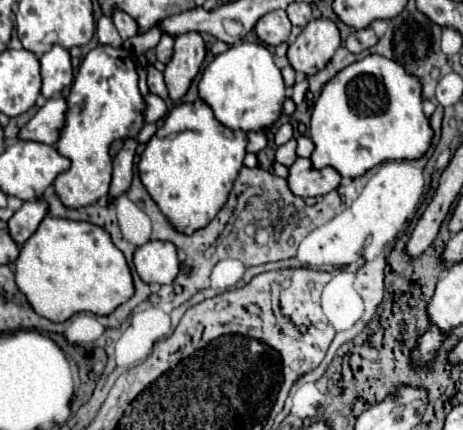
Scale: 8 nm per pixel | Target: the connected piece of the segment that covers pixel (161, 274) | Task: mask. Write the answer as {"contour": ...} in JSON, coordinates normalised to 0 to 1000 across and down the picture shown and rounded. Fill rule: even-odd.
{"contour":[[[317,560],[309,574],[292,579],[287,616],[317,663],[361,663],[387,635],[382,579],[361,560]]]}

